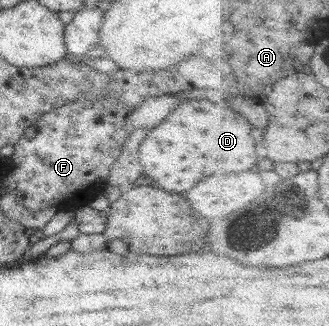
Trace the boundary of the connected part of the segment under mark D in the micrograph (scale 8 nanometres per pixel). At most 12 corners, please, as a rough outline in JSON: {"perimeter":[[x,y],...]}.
{"perimeter":[[179,104],[143,140],[145,172],[183,192],[257,166],[251,122]]}

